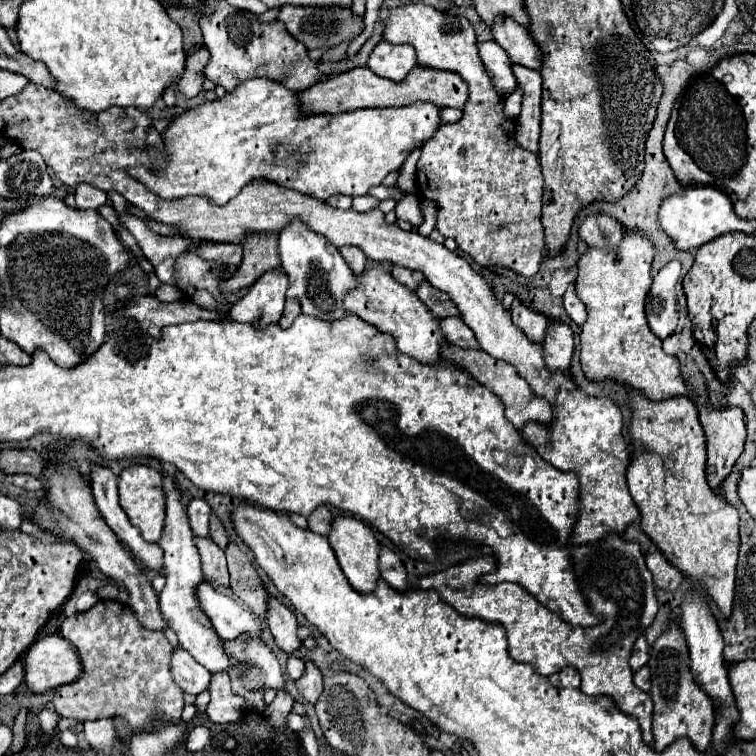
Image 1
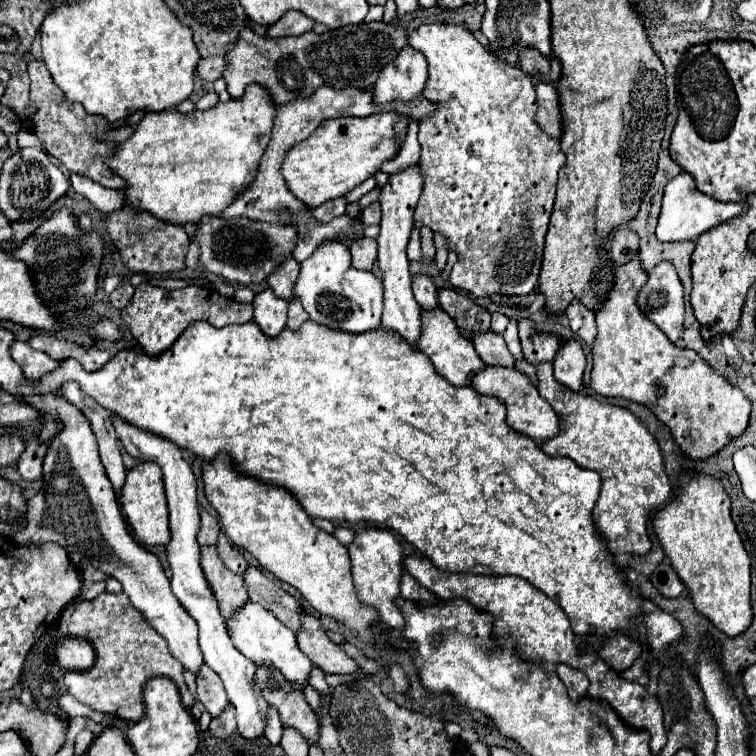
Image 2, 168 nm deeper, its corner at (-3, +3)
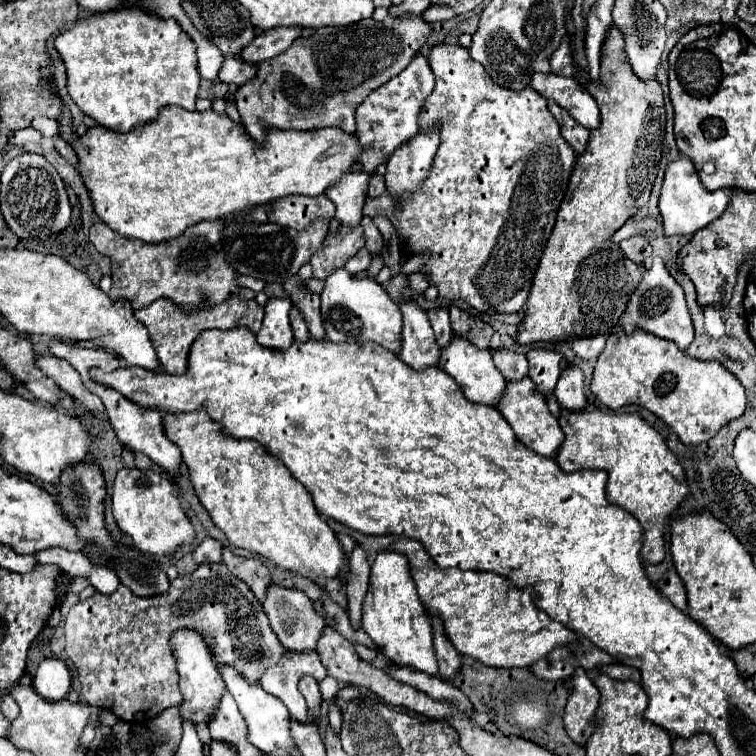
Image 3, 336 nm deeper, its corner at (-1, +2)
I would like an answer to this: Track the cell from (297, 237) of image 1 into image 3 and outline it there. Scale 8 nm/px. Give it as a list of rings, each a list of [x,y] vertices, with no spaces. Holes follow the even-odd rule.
[[[340,267],[324,279],[320,301],[322,301],[320,311],[326,317],[324,321],[326,339],[336,341],[336,343],[374,341],[382,345],[384,349],[398,353],[402,315],[400,315],[398,305],[374,279],[354,279],[354,275],[350,275],[344,267]]]

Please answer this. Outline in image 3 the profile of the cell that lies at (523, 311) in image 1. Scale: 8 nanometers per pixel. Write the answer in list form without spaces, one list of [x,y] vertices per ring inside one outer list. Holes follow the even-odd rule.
[[[532,349],[526,353],[528,357],[528,377],[536,383],[540,393],[550,393],[554,391],[554,385],[560,377],[560,361],[562,355],[558,351],[550,349]]]

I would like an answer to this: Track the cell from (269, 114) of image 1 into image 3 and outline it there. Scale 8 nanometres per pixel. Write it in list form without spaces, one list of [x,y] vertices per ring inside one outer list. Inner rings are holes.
[[[162,107],[156,121],[152,123],[144,123],[134,127],[128,133],[116,133],[116,131],[108,131],[104,127],[92,127],[88,129],[86,135],[78,137],[78,143],[74,145],[74,151],[80,159],[78,171],[88,187],[88,191],[92,193],[92,201],[94,201],[94,211],[98,213],[98,217],[116,233],[124,235],[124,237],[134,237],[134,239],[142,239],[146,243],[160,243],[160,241],[168,241],[172,237],[178,237],[184,229],[188,229],[188,225],[196,225],[202,221],[216,221],[228,213],[240,213],[246,207],[256,207],[286,195],[306,195],[306,197],[318,197],[324,195],[330,187],[338,185],[340,179],[352,169],[352,165],[358,161],[358,153],[362,153],[362,147],[358,145],[358,137],[356,133],[342,133],[342,129],[314,129],[314,131],[280,131],[280,129],[270,129],[270,133],[266,133],[266,145],[254,145],[254,141],[250,141],[246,129],[242,123],[232,121],[228,115],[220,115],[212,109],[208,111],[186,111],[182,107]]]

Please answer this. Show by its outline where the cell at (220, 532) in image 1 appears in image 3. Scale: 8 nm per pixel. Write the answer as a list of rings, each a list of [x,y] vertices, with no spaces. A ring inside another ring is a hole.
[[[224,547],[224,551],[222,551],[222,561],[228,565],[230,573],[234,573],[234,577],[238,577],[244,583],[248,583],[252,593],[262,601],[262,597],[266,593],[266,587],[270,583],[268,569],[264,567],[264,563],[258,561],[258,559],[244,561],[244,557],[234,555],[228,547]]]

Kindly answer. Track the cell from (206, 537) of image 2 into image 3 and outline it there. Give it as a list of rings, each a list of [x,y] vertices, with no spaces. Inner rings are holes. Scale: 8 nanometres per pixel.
[[[210,535],[194,549],[194,561],[196,563],[218,563],[222,561],[222,543],[212,539]]]

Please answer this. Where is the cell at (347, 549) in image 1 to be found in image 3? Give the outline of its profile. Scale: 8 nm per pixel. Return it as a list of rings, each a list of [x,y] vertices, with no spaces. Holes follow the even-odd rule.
[[[378,551],[370,565],[370,585],[362,603],[362,629],[396,665],[408,665],[428,675],[438,673],[438,663],[432,649],[432,627],[426,609],[416,593],[410,577],[406,555],[398,551]]]

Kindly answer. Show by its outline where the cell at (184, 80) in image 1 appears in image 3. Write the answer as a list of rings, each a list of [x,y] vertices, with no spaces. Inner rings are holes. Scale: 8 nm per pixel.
[[[226,59],[222,63],[222,73],[220,75],[220,81],[222,83],[236,83],[236,85],[242,85],[244,81],[252,79],[254,77],[254,65],[242,61],[242,59]]]

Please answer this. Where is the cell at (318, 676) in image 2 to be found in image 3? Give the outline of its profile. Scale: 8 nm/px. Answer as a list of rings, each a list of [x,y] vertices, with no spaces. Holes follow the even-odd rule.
[[[332,697],[330,703],[328,703],[328,721],[330,721],[332,729],[338,733],[338,731],[340,731],[342,717],[340,717],[340,709],[338,709],[338,705],[334,705],[334,697]]]

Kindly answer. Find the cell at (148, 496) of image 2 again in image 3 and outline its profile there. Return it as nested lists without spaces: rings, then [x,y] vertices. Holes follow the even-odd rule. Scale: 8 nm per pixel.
[[[120,469],[116,479],[114,479],[114,487],[112,487],[112,513],[114,519],[118,523],[118,527],[132,537],[136,549],[150,553],[150,555],[166,555],[166,553],[174,553],[182,543],[192,543],[194,539],[194,527],[190,525],[190,521],[186,519],[178,497],[172,493],[172,481],[168,475],[164,475],[162,471],[156,469]]]

